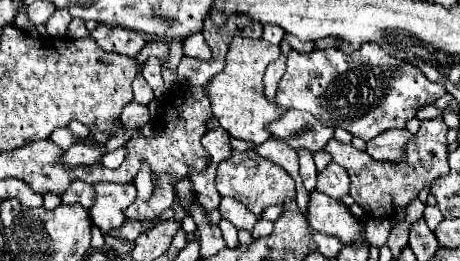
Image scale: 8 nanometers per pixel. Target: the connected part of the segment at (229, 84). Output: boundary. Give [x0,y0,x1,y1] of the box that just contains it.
[207,37,285,145]

